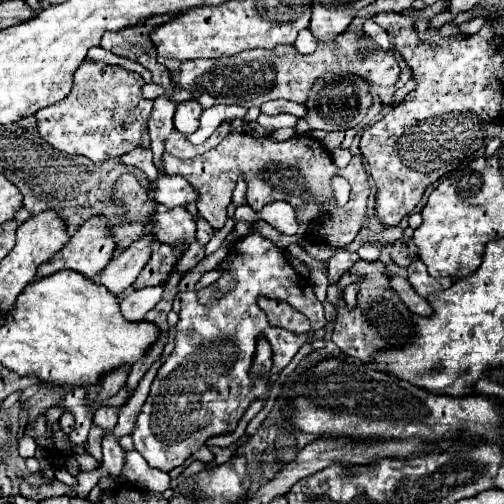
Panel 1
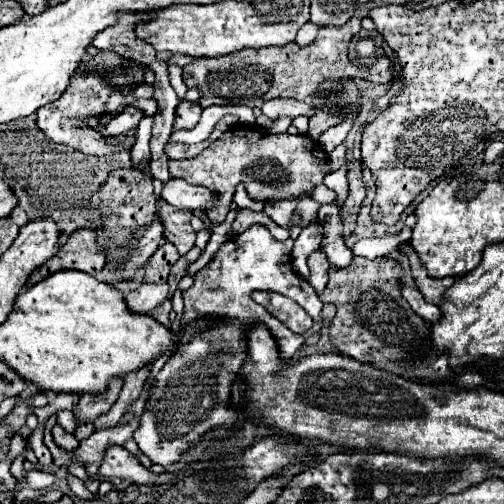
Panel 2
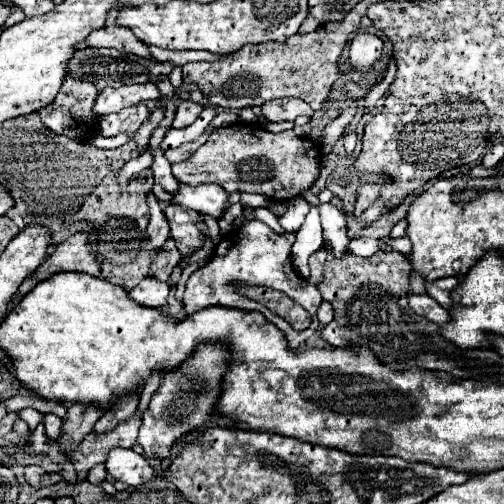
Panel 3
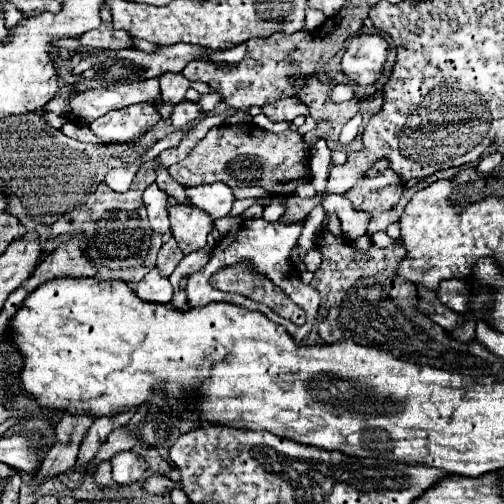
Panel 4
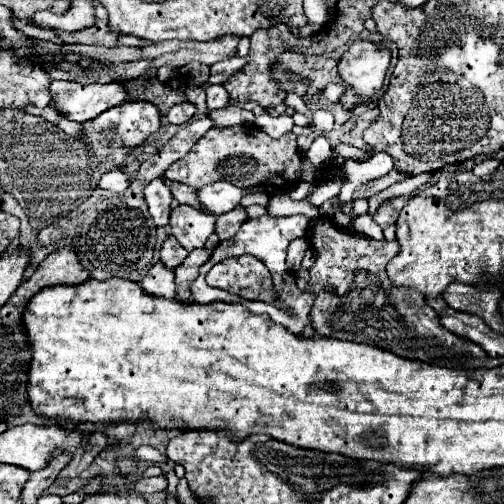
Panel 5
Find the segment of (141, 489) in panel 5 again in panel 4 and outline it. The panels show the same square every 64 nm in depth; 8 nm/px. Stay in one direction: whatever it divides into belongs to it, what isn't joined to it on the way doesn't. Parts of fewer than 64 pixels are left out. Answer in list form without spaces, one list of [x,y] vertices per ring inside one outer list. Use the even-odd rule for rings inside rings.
[[[152,476],[142,484],[142,490],[146,490],[148,494],[164,494],[170,492],[174,488],[174,482],[166,476]]]

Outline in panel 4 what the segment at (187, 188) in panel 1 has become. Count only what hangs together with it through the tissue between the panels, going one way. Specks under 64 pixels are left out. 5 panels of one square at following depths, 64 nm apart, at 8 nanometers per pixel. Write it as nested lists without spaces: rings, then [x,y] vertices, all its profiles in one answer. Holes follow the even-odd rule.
[[[214,182],[214,184],[204,184],[196,188],[188,188],[188,198],[192,204],[204,212],[208,212],[214,218],[222,218],[230,214],[230,208],[234,204],[234,192],[226,184]]]

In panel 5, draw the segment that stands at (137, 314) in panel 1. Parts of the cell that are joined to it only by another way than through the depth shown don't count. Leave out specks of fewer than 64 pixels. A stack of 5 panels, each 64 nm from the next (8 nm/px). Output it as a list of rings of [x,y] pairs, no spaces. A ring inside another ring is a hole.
[[[156,262],[148,274],[144,276],[144,280],[140,282],[142,290],[154,296],[164,296],[168,300],[172,300],[176,296],[176,282],[174,282],[174,270],[172,268],[164,268],[162,262]]]

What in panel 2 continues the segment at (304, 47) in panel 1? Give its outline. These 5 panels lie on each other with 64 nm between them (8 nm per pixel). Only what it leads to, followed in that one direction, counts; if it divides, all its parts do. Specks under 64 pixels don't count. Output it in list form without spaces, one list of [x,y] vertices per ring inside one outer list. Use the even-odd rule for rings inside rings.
[[[306,22],[306,24],[302,24],[302,28],[298,30],[296,42],[298,42],[300,46],[306,46],[306,44],[310,44],[310,42],[316,38],[316,32],[318,32],[318,26],[312,24],[312,22]]]

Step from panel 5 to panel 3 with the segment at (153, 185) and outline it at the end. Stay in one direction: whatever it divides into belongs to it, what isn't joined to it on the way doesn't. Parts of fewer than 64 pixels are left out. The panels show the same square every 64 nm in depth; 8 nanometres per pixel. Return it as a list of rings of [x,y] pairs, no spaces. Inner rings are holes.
[[[148,192],[146,202],[150,206],[150,222],[148,222],[148,238],[150,238],[150,246],[152,246],[150,250],[158,250],[168,240],[170,228],[168,228],[168,220],[166,220],[154,192]]]

